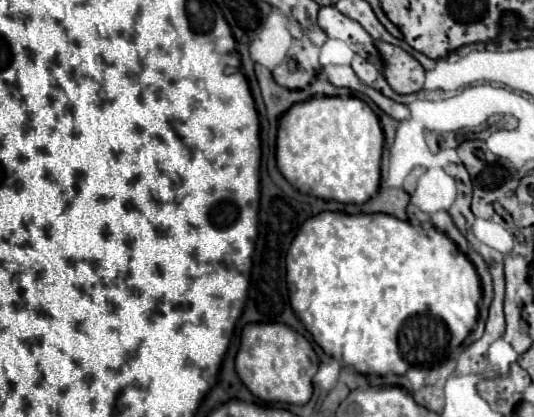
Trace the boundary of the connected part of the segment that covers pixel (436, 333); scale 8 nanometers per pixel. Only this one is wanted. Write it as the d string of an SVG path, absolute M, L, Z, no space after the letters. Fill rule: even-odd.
M324 211L316 217L310 217L298 231L296 239L292 241L288 255L286 255L286 283L290 291L290 305L294 313L300 317L308 333L314 337L314 341L324 349L326 355L334 357L342 365L354 367L362 375L404 375L408 369L432 369L434 365L440 365L454 357L460 351L462 341L466 335L472 331L476 319L478 319L478 303L482 299L482 289L480 289L480 277L470 263L470 259L456 247L456 243L446 237L442 231L436 231L430 227L426 231L424 227L416 227L408 221L400 221L392 215L384 213L374 213L374 215L342 215L342 213L332 213Z

